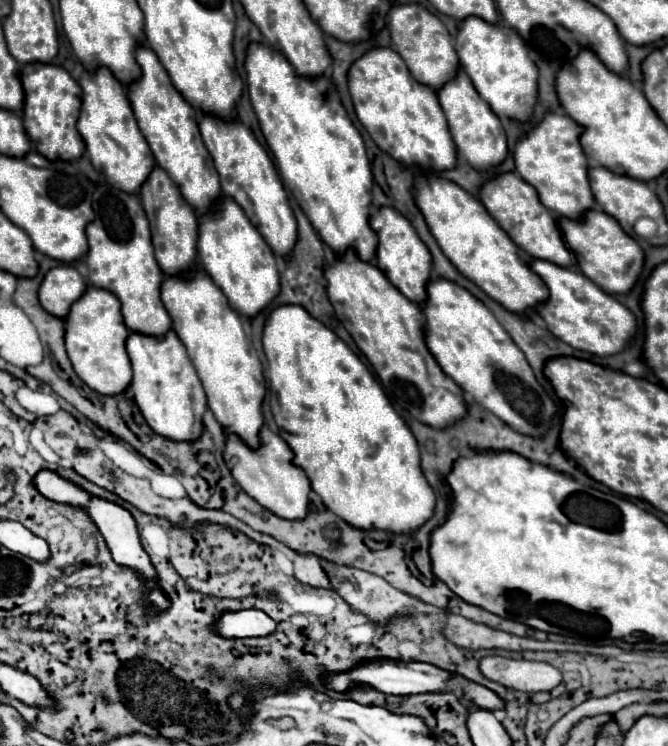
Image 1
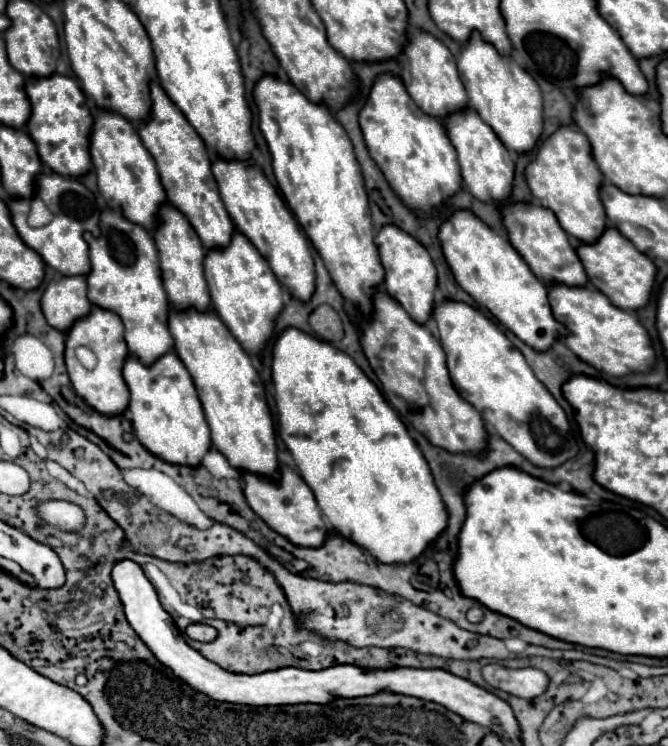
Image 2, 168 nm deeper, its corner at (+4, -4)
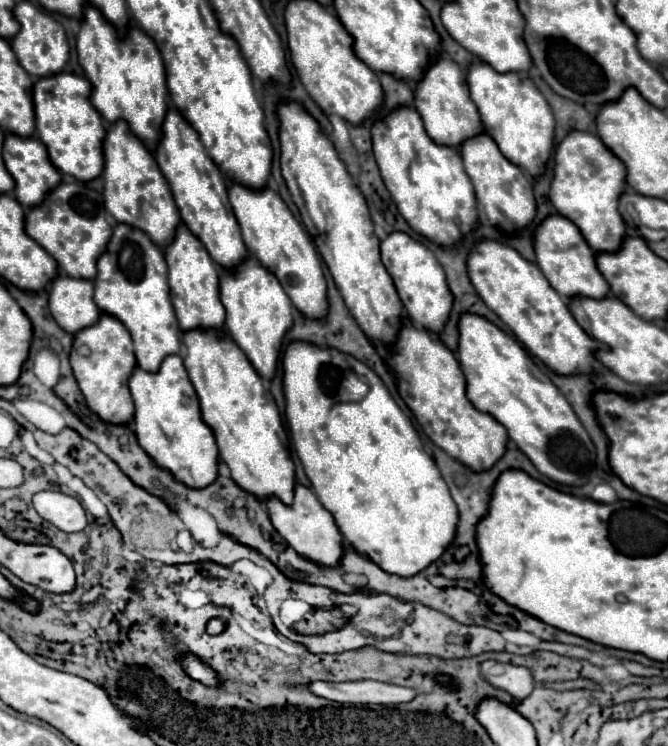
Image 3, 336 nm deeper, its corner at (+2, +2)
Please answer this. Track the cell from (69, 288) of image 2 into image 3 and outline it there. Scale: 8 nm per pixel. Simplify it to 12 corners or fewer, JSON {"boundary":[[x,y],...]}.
{"boundary":[[60,274],[50,312],[70,334],[98,320],[94,282]]}

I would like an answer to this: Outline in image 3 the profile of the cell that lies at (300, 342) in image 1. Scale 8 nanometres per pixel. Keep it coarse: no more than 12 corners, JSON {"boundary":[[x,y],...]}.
{"boundary":[[292,342],[286,422],[344,542],[424,570],[458,510],[364,362]]}

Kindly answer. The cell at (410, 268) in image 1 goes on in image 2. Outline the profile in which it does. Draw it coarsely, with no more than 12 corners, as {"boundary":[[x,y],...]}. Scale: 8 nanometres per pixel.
{"boundary":[[396,226],[374,238],[384,290],[424,324],[434,310],[436,266]]}

